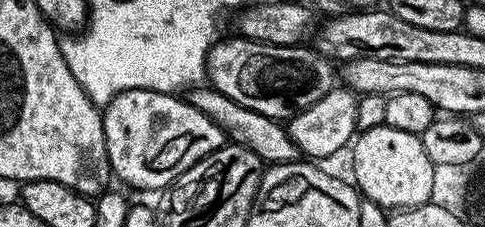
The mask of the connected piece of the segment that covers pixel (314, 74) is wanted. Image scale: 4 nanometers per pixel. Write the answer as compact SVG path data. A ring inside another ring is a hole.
M232 37L222 38L213 44L207 56L207 79L213 88L243 105L247 109L255 109L255 113L263 113L267 117L278 121L288 121L298 115L303 109L315 105L335 86L335 67L328 59L324 59L317 51L309 45L298 45L296 47L284 47L283 45L267 45L256 43L250 39Z

